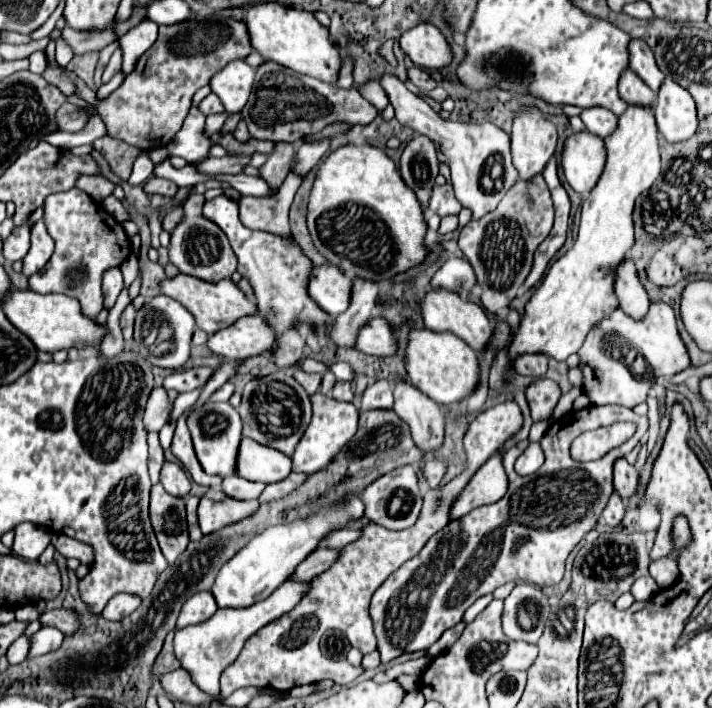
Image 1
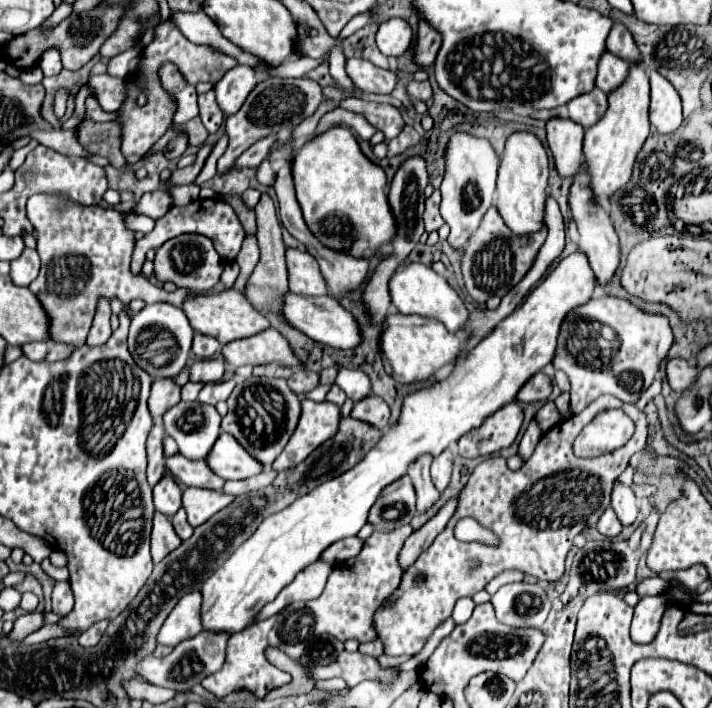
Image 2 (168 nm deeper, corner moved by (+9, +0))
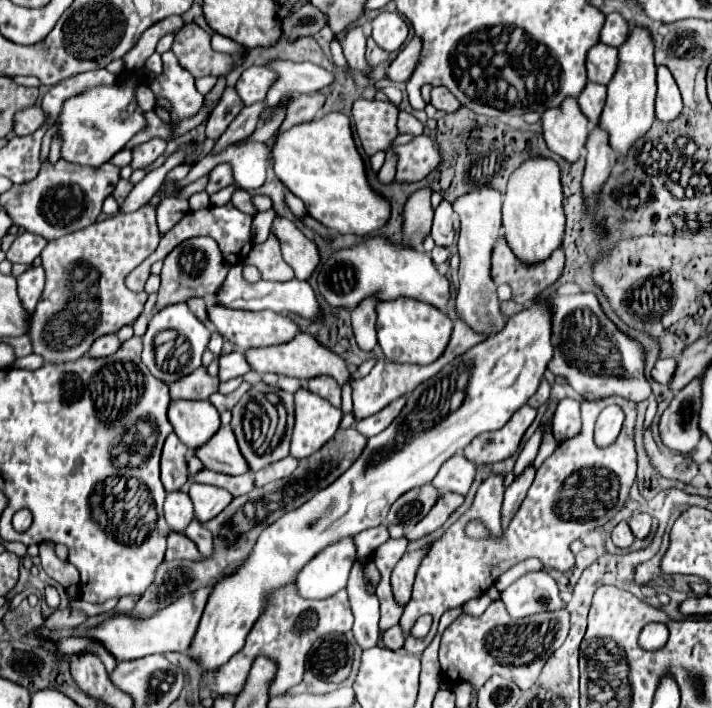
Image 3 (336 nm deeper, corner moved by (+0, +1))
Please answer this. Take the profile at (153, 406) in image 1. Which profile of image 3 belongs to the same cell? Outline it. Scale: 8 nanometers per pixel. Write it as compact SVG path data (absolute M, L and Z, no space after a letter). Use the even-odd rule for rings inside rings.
M201 366L197 368L197 372L191 372L189 376L173 382L169 386L171 390L171 398L185 398L185 400L207 400L213 392L217 392L219 386L219 378L209 376L207 368Z

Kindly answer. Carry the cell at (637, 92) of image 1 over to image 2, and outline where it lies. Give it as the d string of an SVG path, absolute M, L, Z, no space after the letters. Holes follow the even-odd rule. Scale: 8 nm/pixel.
M606 51L604 57L600 59L596 87L602 89L604 93L612 93L616 87L620 87L626 81L628 71L630 71L630 65L624 59Z

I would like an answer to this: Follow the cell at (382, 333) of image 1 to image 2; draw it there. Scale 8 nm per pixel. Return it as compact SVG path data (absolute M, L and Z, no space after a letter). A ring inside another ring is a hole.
M294 293L286 295L284 303L284 317L290 321L292 327L306 333L310 339L330 345L334 349L354 349L362 343L362 331L356 321L356 317L344 309L338 301L332 301L332 297L294 297Z

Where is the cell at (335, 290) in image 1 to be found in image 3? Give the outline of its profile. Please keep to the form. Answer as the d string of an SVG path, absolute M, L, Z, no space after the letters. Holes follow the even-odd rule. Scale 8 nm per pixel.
M277 216L273 220L271 232L277 236L279 244L281 244L281 254L285 258L285 262L293 268L295 278L299 280L307 280L315 266L319 264L319 252L313 240L309 240L297 226L295 222Z

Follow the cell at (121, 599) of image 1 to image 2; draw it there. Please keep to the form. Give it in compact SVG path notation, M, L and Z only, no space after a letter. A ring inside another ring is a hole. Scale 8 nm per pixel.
M102 619L102 621L98 621L96 625L92 625L90 629L86 629L80 637L78 637L78 641L80 641L80 645L84 645L84 647L92 647L92 645L96 645L98 641L100 641L100 637L102 637L102 633L106 631L106 627L108 627L108 619Z

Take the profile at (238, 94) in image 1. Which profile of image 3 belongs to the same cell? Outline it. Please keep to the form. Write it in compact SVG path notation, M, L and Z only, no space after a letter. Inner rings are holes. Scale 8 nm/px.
M251 66L241 74L235 88L237 88L241 100L245 102L245 106L251 106L255 102L265 100L267 90L275 84L275 80L277 80L275 70L271 70L267 66Z

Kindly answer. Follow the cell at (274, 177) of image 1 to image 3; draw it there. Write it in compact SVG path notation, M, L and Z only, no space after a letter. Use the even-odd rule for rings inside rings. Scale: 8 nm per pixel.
M269 236L267 242L263 242L263 244L255 244L253 250L249 252L245 264L257 266L265 280L273 280L273 282L293 280L293 270L289 268L289 264L285 264L275 236Z

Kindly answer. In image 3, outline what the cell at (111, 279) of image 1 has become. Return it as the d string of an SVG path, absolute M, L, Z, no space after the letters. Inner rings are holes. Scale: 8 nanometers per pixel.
M107 334L93 342L93 346L89 348L89 354L93 354L93 358L105 358L105 356L111 356L113 352L117 352L119 346L121 344L119 344L117 334Z

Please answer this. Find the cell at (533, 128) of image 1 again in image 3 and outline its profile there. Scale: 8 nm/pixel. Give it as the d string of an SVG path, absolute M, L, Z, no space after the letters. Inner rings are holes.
M531 158L523 162L509 178L503 202L503 236L515 258L533 266L545 262L561 244L565 232L563 190L559 182L559 166L547 158Z

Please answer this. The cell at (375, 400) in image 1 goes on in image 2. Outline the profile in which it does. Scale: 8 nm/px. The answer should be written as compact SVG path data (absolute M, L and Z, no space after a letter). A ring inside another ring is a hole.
M372 393L372 395L366 395L364 399L354 403L352 417L360 419L360 421L366 421L366 423L370 423L378 429L386 429L388 419L390 419L390 409L388 409L384 399L380 399L378 395Z

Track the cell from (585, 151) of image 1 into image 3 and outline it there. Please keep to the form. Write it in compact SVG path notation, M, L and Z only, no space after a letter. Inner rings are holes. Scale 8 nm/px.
M567 98L559 108L545 110L541 114L541 126L547 148L567 162L575 162L589 134L587 122L575 98Z

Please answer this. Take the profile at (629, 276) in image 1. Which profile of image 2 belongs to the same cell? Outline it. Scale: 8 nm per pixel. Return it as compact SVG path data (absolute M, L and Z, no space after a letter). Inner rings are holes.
M582 165L582 171L578 173L578 177L574 179L574 185L572 185L572 197L570 197L570 209L572 209L572 217L576 221L576 227L578 227L578 233L580 233L580 249L588 255L588 261L590 261L590 267L596 275L596 281L606 287L616 269L618 269L618 263L620 263L620 247L618 247L618 235L612 227L612 221L610 221L610 215L604 207L596 205L592 201L592 195L590 195L590 189L588 189L588 175L584 173L584 165Z

